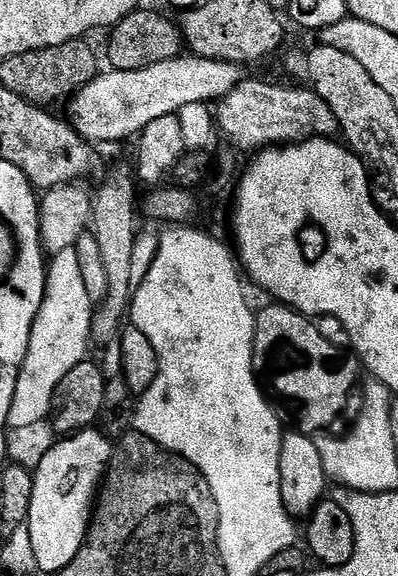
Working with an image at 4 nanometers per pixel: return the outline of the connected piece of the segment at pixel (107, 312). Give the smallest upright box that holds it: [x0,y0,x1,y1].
[88,168,140,346]

